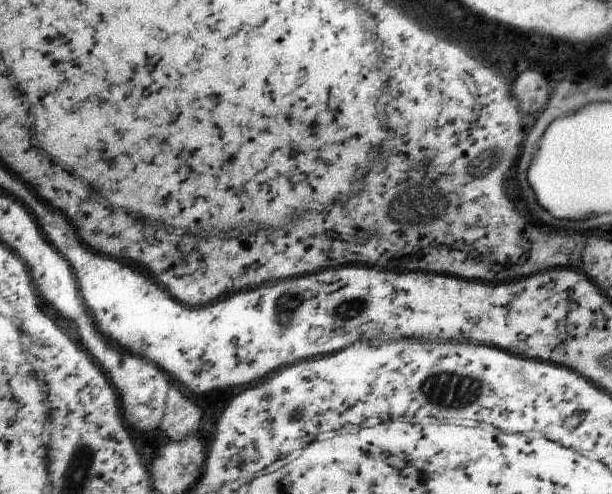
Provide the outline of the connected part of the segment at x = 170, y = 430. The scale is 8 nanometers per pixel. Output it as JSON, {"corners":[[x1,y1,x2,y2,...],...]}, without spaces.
{"corners":[[170,386,166,398,166,414,160,422,164,434,172,440,184,440,188,434,196,434,200,430,202,412,200,408,190,402,182,390]]}

